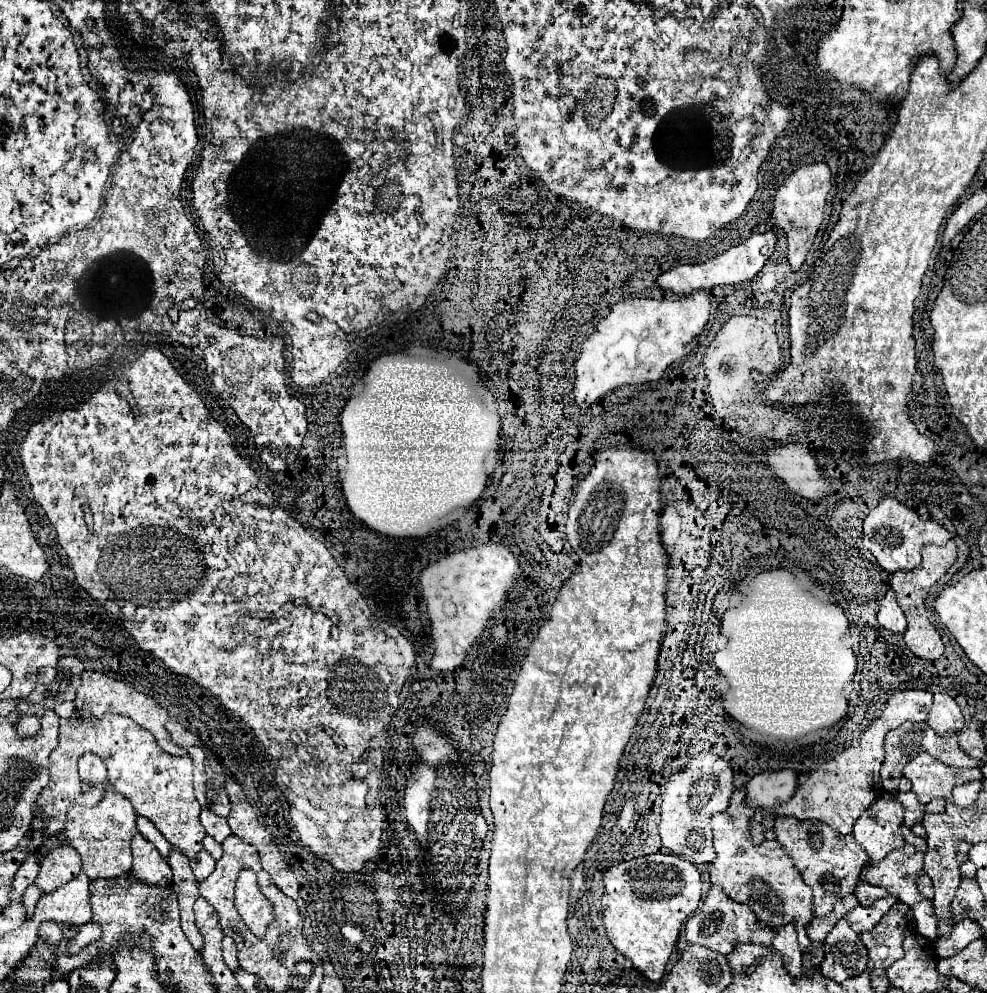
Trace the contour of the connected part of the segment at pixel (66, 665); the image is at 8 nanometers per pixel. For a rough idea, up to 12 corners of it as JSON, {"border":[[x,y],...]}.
{"border":[[63,657],[41,667],[29,703],[73,701],[83,663]]}

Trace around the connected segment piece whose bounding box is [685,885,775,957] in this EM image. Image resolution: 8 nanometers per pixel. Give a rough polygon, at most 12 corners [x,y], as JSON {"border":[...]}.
{"border":[[711,887],[685,923],[689,943],[729,955],[735,945],[771,949],[775,931],[747,905]]}

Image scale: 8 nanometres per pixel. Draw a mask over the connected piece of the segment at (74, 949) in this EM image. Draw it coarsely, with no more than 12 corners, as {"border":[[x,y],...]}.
{"border":[[89,921],[69,941],[71,955],[101,937],[101,925]]}

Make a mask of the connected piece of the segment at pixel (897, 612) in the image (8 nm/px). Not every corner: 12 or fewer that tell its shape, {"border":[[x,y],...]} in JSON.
{"border":[[893,589],[881,597],[877,621],[889,633],[903,635],[905,613],[897,605]]}

